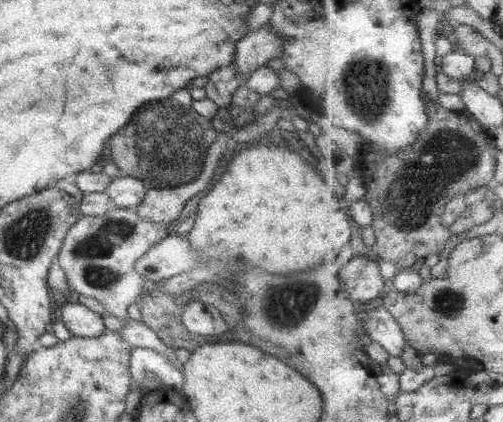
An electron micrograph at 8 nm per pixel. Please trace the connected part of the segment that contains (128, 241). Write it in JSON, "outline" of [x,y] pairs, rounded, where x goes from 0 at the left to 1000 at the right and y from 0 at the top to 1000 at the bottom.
{"outline":[[[223,488],[199,512],[159,509],[133,545],[109,621],[125,642],[131,671],[147,699],[191,709],[205,723],[213,746],[249,758],[235,789],[260,822],[302,827],[326,841],[348,874],[360,877],[362,860],[344,839],[346,825],[328,818],[282,763],[256,756],[249,735],[256,720],[272,718],[278,694],[288,685],[288,666],[268,645],[266,626],[338,547],[336,536],[278,517],[268,495]]]}

